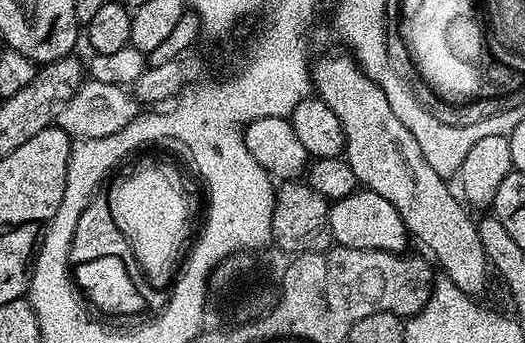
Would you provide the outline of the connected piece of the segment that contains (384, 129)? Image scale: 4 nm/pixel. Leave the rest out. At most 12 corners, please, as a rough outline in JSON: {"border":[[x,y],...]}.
{"border":[[353,55],[315,59],[363,189],[481,297],[475,217]]}

